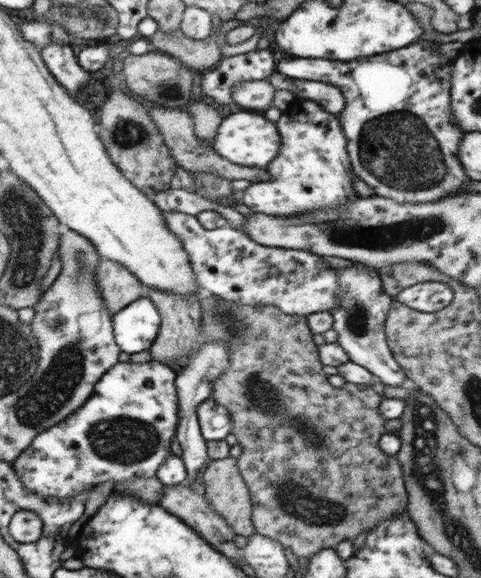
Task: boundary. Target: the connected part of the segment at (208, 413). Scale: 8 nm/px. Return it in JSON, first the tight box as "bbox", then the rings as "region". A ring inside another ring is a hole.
{"bbox":[197,397,235,440],"region":[[[212,397],[198,405],[197,416],[201,434],[206,440],[225,440],[235,430],[228,409]]]}

